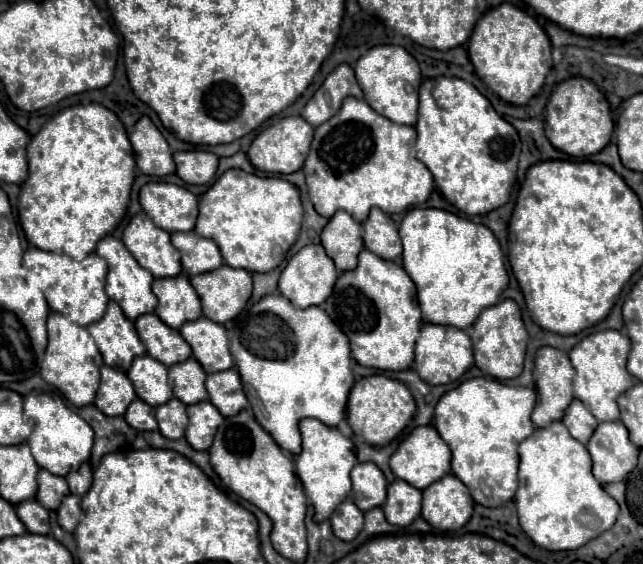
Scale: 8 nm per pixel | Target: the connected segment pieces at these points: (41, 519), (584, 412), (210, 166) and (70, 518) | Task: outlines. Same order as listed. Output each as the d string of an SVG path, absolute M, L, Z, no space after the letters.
M35 498L23 500L15 508L17 508L17 516L27 526L29 532L33 532L33 534L49 534L49 512Z
M577 398L569 404L561 422L567 426L571 436L575 440L579 440L581 444L587 444L589 436L593 434L593 428L597 428L597 424L599 424L599 420Z
M189 150L173 154L177 176L187 184L207 184L217 170L219 158L207 150Z
M69 494L69 496L65 496L65 500L61 502L61 506L57 510L57 522L63 530L73 532L79 522L79 514L81 514L81 498L75 494Z

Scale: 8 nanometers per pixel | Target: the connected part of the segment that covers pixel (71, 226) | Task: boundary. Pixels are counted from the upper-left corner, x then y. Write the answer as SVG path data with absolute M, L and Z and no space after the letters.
M101 104L73 106L53 116L27 146L29 178L21 186L19 220L31 244L83 260L123 218L135 160L121 120Z

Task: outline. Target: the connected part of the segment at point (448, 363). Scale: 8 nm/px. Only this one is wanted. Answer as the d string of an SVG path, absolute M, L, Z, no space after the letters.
M423 324L417 344L415 344L415 362L413 370L427 382L427 384L447 384L457 380L469 366L473 364L473 346L469 336L453 326L439 326L439 324Z

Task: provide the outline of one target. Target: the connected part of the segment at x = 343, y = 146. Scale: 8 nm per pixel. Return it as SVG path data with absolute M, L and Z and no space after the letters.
M353 96L345 98L339 112L315 128L315 138L311 142L311 150L303 164L309 198L315 210L325 218L333 216L335 210L345 210L357 222L365 222L373 206L381 208L387 214L399 214L403 210L423 204L433 190L433 174L427 170L425 164L421 164L413 156L415 136L417 134L413 126L397 124L377 114L365 100L359 100Z

